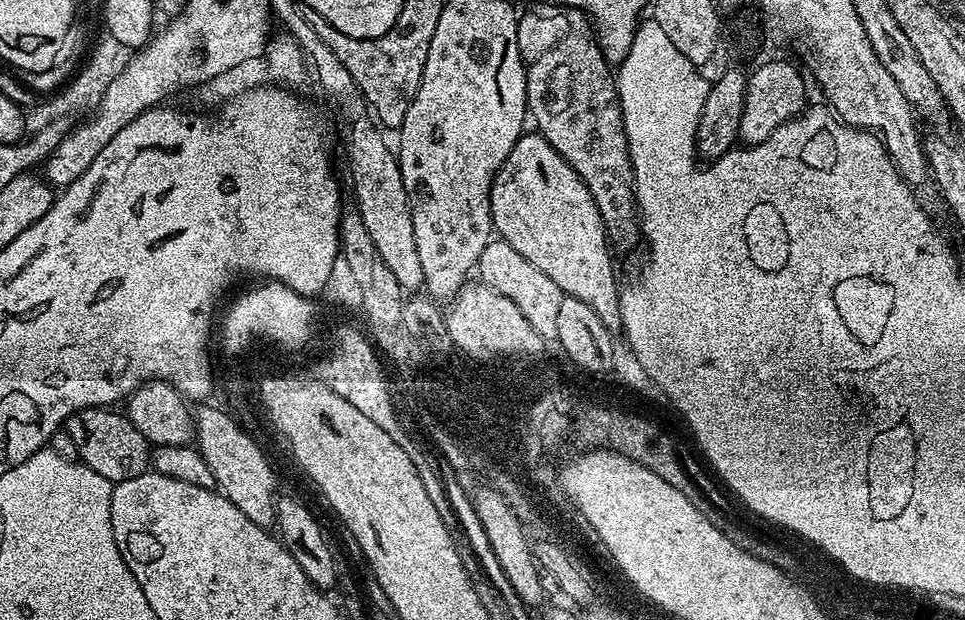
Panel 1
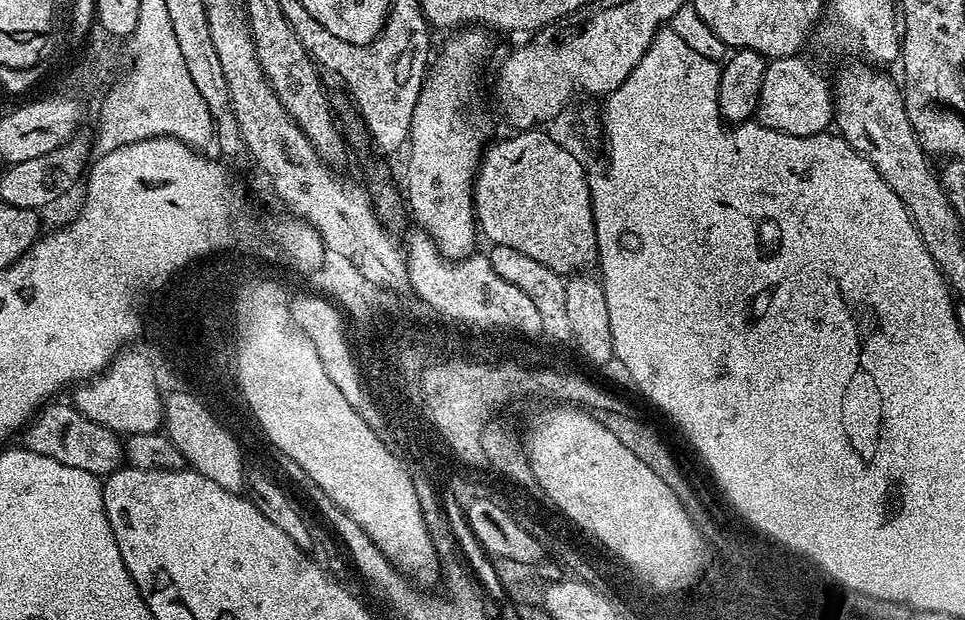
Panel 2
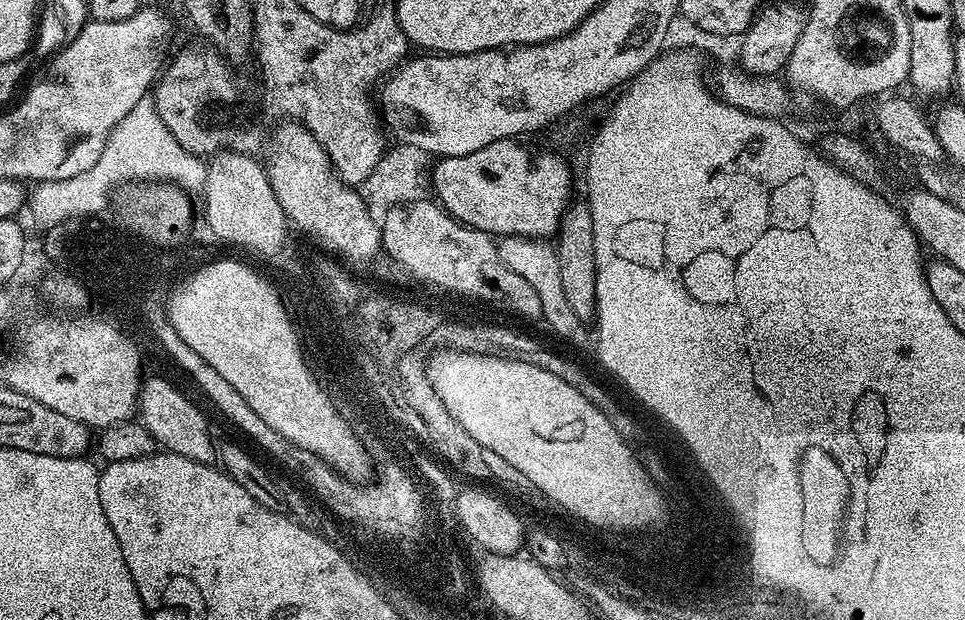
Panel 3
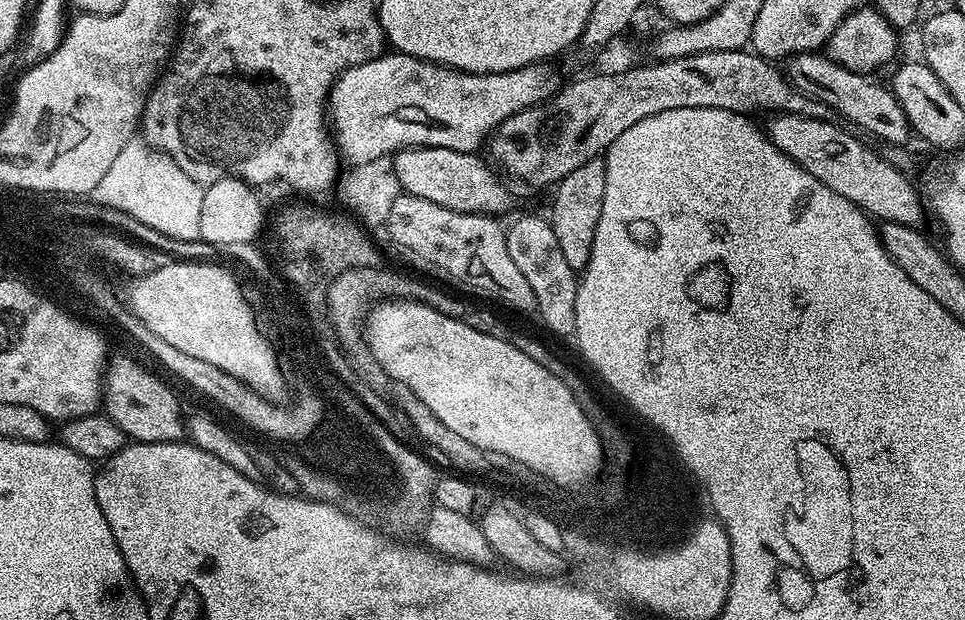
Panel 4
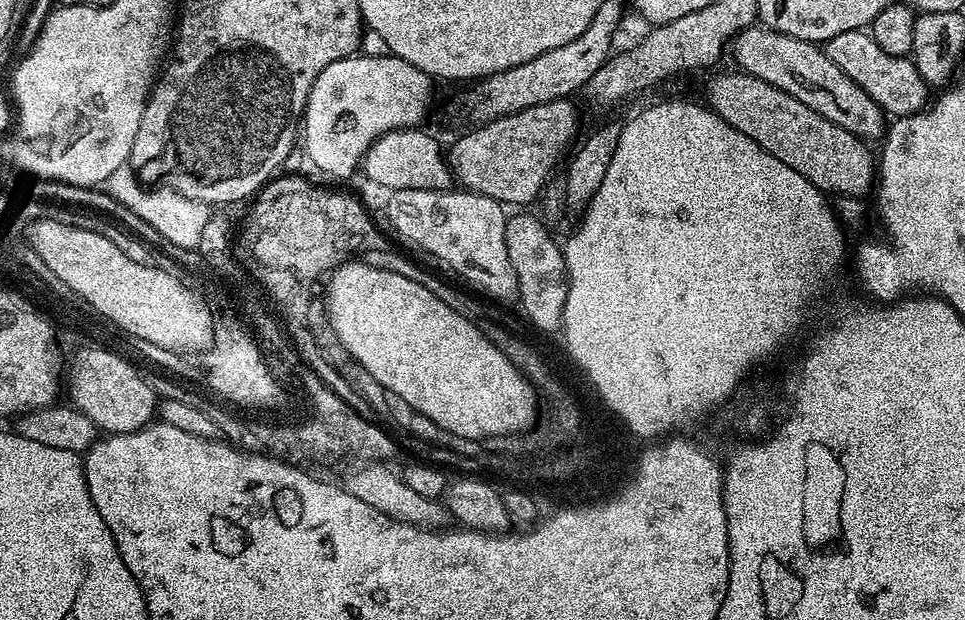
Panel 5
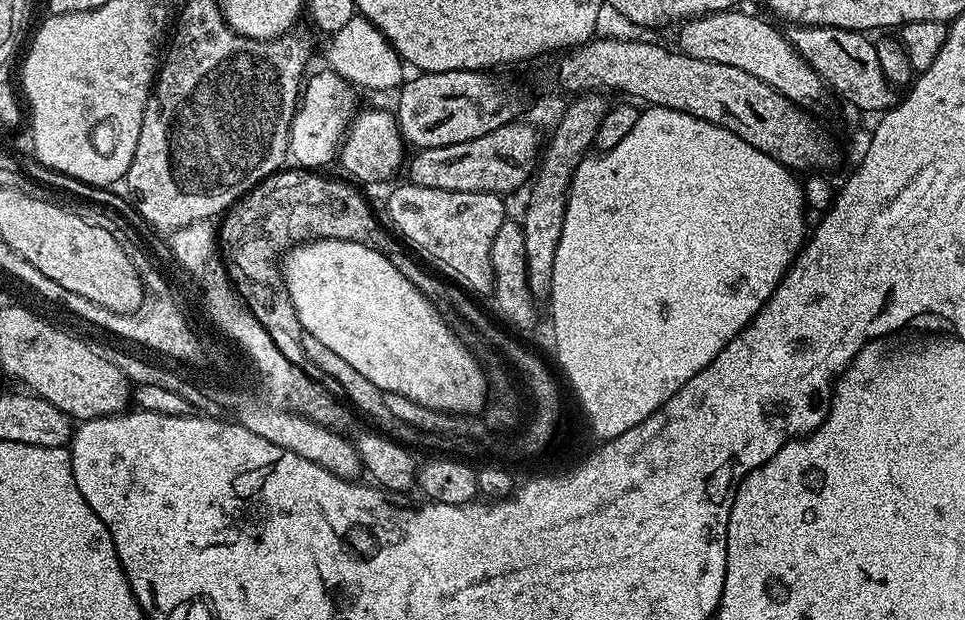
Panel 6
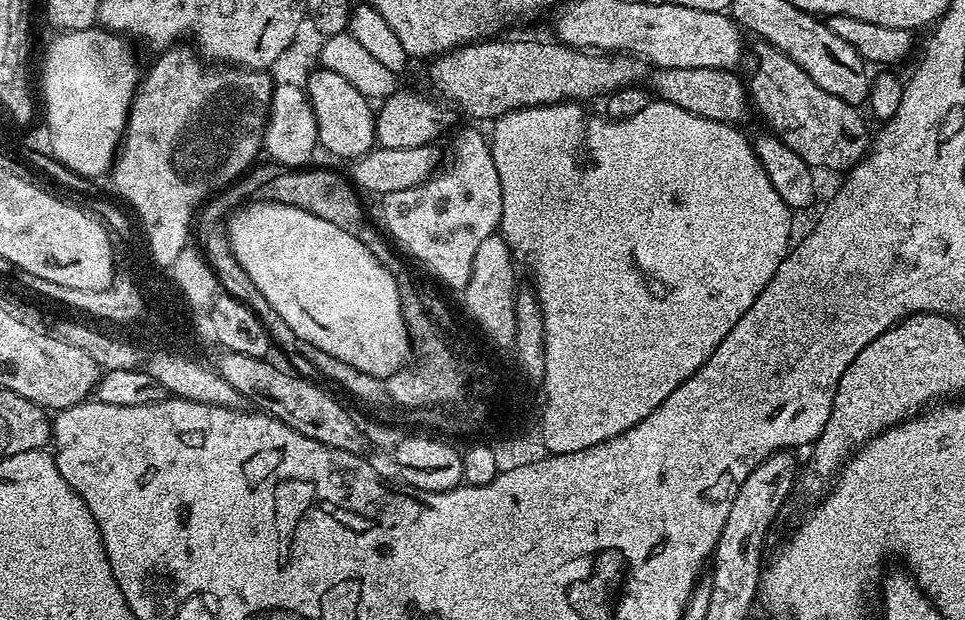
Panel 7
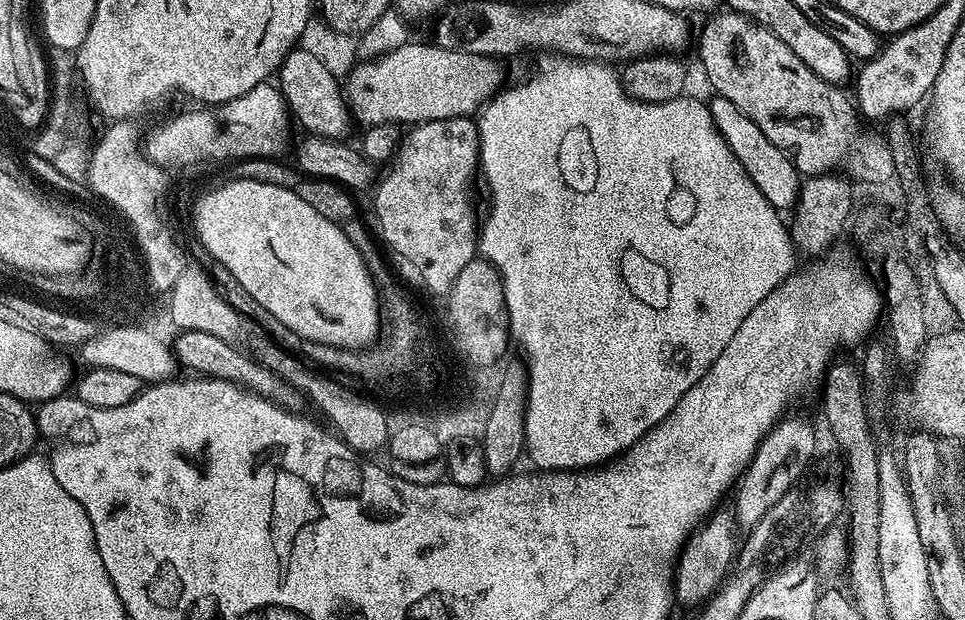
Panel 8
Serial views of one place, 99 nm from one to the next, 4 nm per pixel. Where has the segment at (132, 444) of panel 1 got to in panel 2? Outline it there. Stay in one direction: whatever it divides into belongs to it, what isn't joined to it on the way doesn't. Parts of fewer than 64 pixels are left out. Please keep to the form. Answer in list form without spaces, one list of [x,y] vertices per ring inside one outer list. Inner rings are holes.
[[[49,403],[36,413],[31,424],[23,429],[22,440],[23,447],[31,450],[34,456],[49,456],[54,458],[57,464],[65,464],[66,466],[74,466],[80,472],[89,472],[101,478],[107,478],[111,472],[116,471],[122,464],[122,440],[117,433],[111,432],[105,424],[94,422],[90,418],[86,418],[71,403],[55,404]]]

